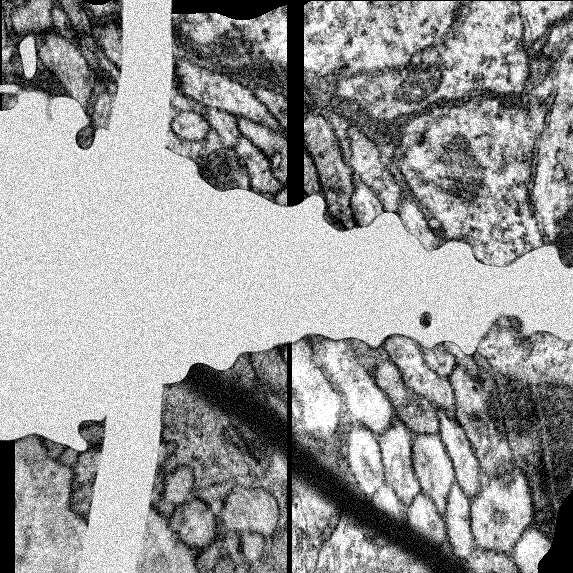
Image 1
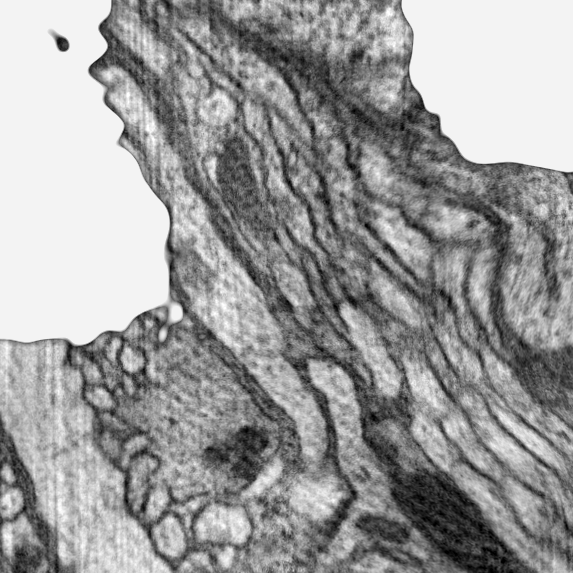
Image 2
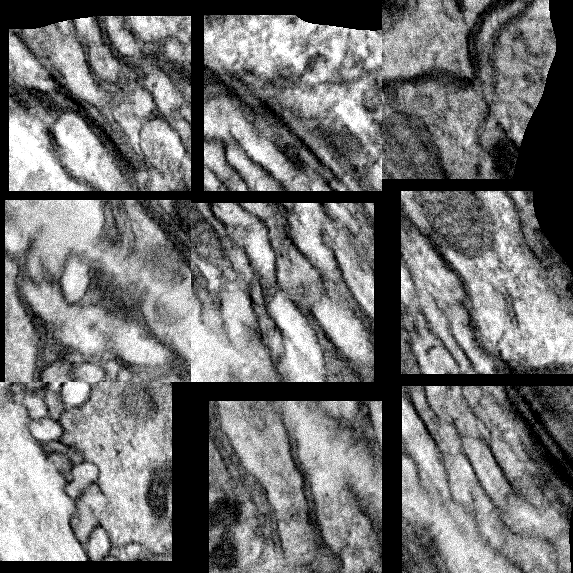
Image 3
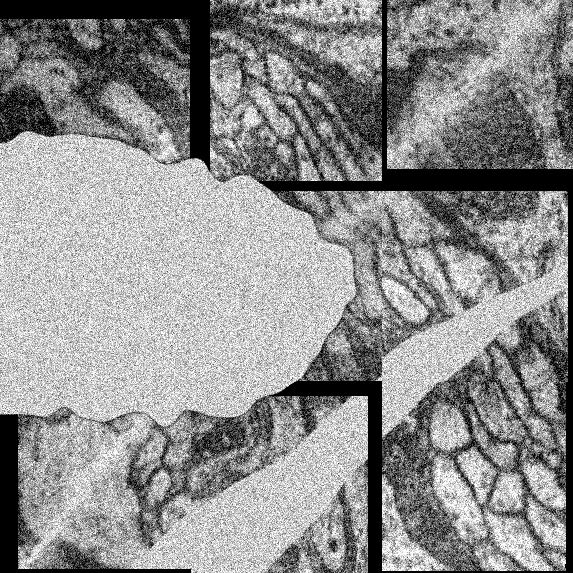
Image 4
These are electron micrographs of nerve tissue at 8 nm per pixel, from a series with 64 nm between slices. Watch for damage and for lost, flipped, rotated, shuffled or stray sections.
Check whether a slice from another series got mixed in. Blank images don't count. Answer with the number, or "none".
none

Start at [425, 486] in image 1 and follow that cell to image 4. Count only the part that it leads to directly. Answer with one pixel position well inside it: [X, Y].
[508, 493]

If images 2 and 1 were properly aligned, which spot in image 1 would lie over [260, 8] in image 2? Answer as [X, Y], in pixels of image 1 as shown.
[219, 30]

